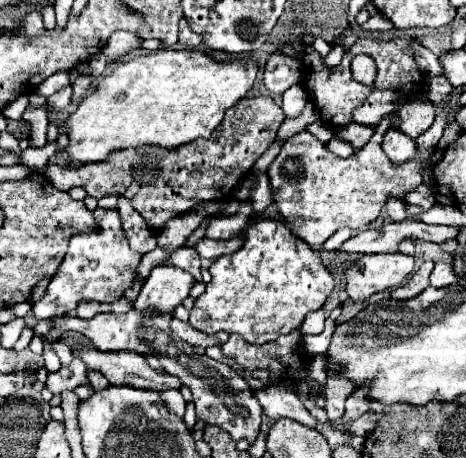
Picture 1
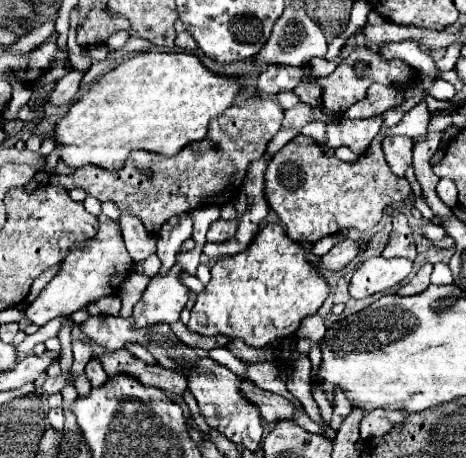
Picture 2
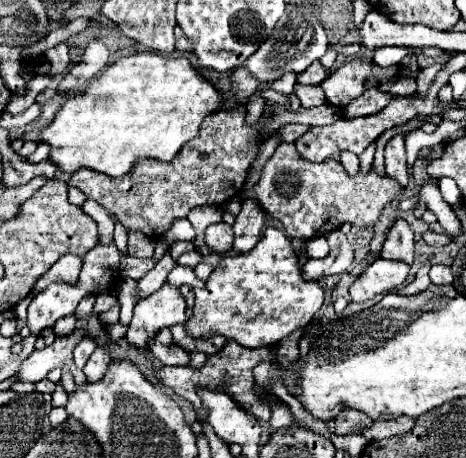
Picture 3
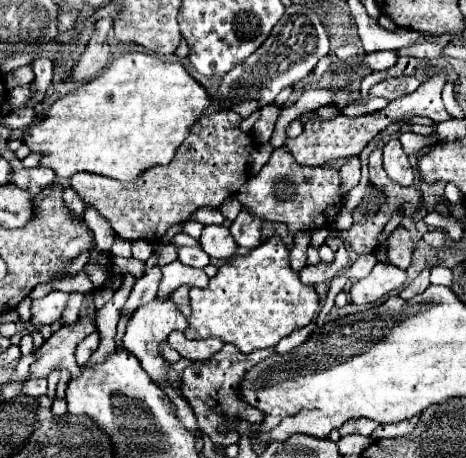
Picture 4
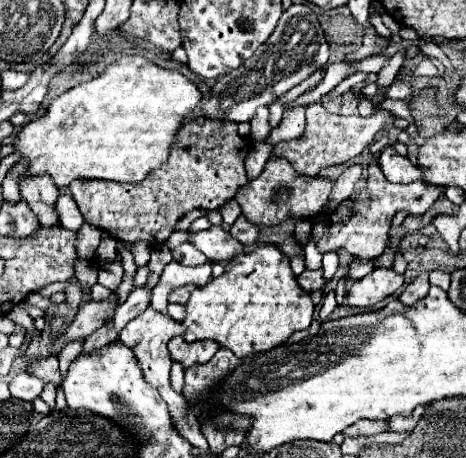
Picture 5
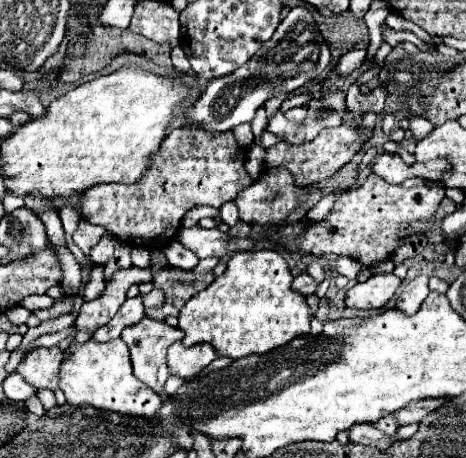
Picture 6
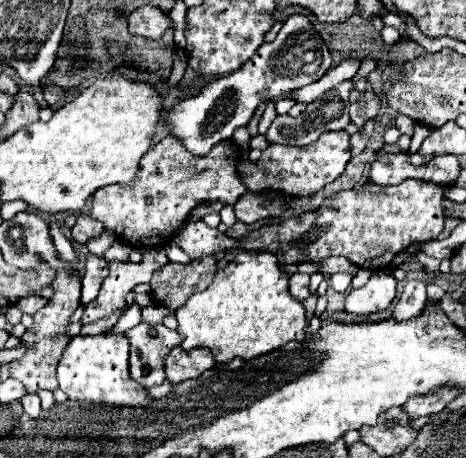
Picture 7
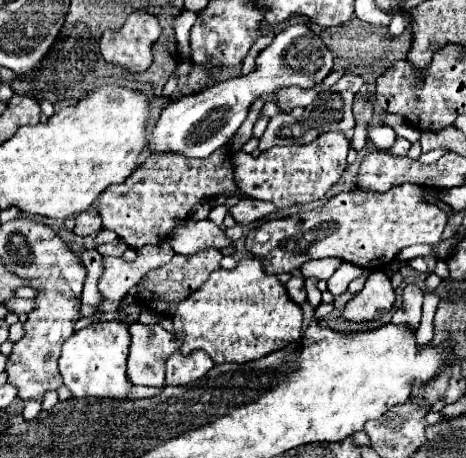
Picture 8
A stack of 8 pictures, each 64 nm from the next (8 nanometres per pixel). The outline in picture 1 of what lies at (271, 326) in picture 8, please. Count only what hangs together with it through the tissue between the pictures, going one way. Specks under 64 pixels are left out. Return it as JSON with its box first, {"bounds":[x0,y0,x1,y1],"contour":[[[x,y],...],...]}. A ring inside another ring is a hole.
{"bounds":[190,220,334,344],"contour":[[[258,220],[246,230],[244,246],[230,254],[214,260],[210,266],[212,282],[206,284],[206,292],[196,298],[194,308],[190,310],[190,326],[204,332],[204,334],[216,334],[216,332],[228,332],[228,334],[240,334],[248,344],[266,344],[276,340],[278,336],[290,334],[300,328],[304,316],[308,312],[314,312],[322,308],[326,298],[330,296],[334,288],[332,274],[324,268],[320,260],[320,252],[314,252],[308,248],[308,244],[300,238],[294,238],[290,228],[276,220]]]}

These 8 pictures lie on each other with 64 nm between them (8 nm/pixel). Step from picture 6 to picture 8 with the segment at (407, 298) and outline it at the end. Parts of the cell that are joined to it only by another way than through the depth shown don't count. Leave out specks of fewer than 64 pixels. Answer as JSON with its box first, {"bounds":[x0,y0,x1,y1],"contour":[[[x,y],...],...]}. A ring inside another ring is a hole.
{"bounds":[390,284,422,332],"contour":[[[408,284],[404,290],[404,306],[402,310],[394,312],[390,322],[404,324],[414,332],[420,324],[420,318],[422,318],[422,292],[414,284]]]}

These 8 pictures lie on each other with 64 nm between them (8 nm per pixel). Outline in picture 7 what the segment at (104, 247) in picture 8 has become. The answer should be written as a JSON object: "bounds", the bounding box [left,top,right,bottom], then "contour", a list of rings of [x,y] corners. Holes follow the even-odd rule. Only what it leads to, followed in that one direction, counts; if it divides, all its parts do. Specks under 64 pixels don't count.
{"bounds":[104,240,132,262],"contour":[[[116,240],[106,252],[104,252],[104,260],[106,262],[112,262],[112,260],[118,260],[118,262],[128,262],[128,252],[132,248],[128,244],[124,244],[122,240]]]}

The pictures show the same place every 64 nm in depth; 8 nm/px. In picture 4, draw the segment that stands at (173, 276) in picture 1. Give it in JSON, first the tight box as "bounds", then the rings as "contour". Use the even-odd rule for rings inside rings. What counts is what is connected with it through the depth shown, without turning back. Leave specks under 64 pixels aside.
{"bounds":[122,298,202,440],"contour":[[[154,298],[154,300],[148,302],[146,306],[138,308],[138,310],[134,312],[134,316],[128,320],[126,332],[124,332],[124,336],[122,336],[122,344],[124,344],[124,348],[126,348],[128,352],[132,352],[132,354],[140,360],[142,368],[144,368],[146,374],[152,378],[152,382],[158,384],[158,386],[166,392],[166,396],[172,400],[172,404],[174,404],[174,408],[176,408],[178,420],[180,420],[180,422],[184,424],[184,428],[188,428],[188,432],[192,432],[194,438],[198,440],[198,438],[202,438],[202,432],[198,430],[196,416],[194,416],[194,412],[192,412],[192,406],[190,406],[190,404],[180,396],[180,392],[172,386],[170,374],[168,374],[168,366],[166,366],[166,360],[164,360],[164,356],[162,356],[162,350],[160,350],[160,344],[166,342],[166,338],[168,338],[170,332],[174,332],[174,330],[180,330],[180,332],[182,332],[182,330],[186,330],[186,328],[188,328],[188,320],[176,310],[176,304],[174,304],[170,298],[166,298],[166,300]]]}

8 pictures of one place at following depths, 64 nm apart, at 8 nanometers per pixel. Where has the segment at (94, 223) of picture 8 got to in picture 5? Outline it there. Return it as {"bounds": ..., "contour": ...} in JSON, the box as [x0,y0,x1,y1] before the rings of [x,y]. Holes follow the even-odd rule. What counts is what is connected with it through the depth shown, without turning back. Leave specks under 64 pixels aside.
{"bounds":[76,224,102,258],"contour":[[[82,224],[82,228],[76,232],[76,246],[78,246],[78,256],[82,258],[94,258],[94,250],[100,244],[102,230],[94,228],[90,224]]]}

